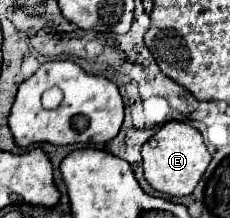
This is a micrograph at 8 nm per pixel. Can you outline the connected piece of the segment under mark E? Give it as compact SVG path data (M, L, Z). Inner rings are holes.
M170 120L166 122L144 146L142 146L142 164L144 164L144 178L148 184L170 196L188 196L194 192L196 184L200 182L204 170L208 168L210 162L210 152L202 140L202 134L184 124Z

